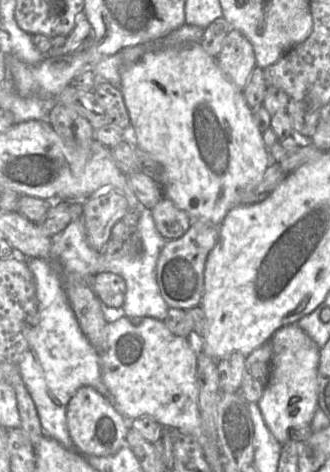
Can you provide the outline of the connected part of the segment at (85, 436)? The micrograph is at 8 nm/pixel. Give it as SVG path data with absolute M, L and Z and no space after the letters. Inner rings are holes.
M91 386L80 387L67 406L67 428L74 445L84 454L107 456L115 454L125 445L126 434L130 428L127 419L116 409L109 396L104 396Z

